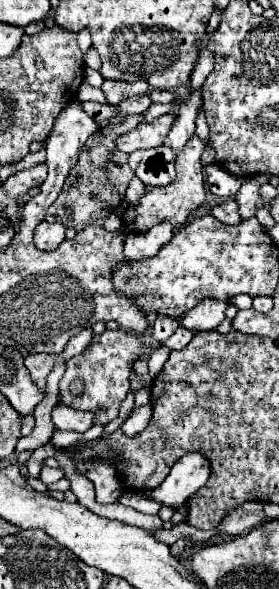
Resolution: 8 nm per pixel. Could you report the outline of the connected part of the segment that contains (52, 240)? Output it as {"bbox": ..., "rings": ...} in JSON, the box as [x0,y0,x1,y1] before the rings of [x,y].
{"bbox":[34,222,66,250],"rings":[[[40,222],[34,232],[34,244],[38,250],[56,250],[64,242],[66,228],[60,224]]]}

